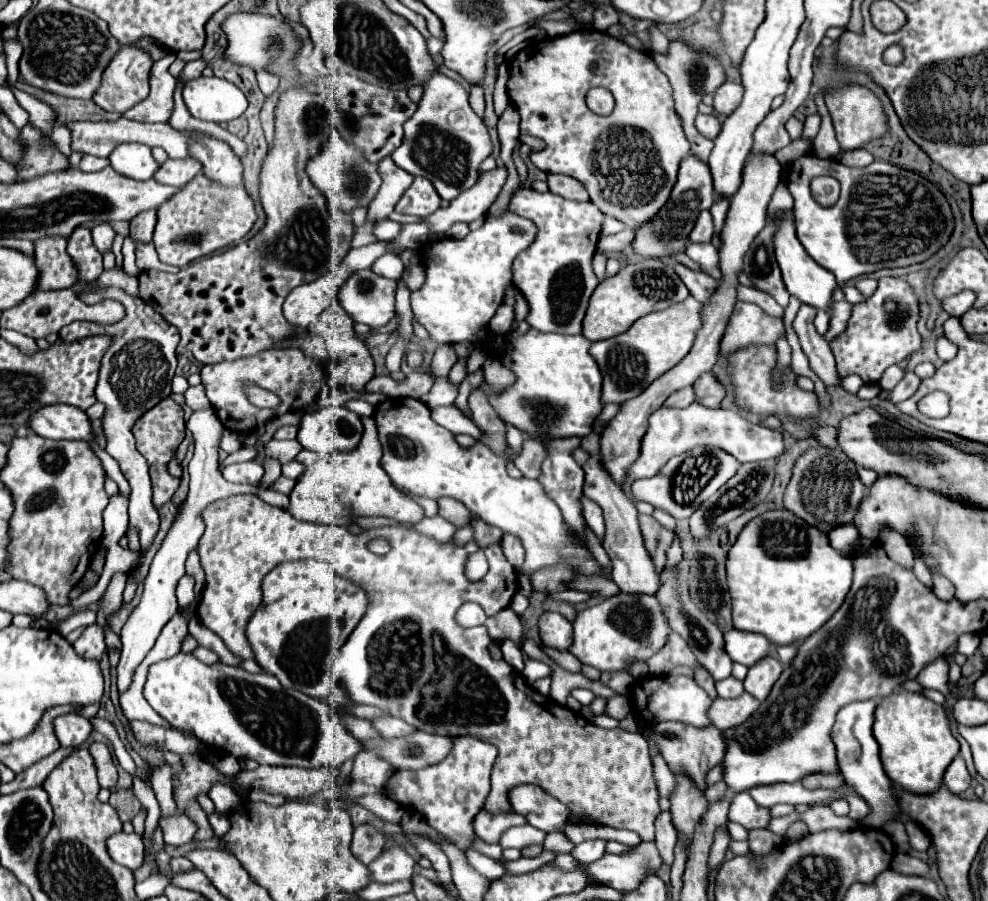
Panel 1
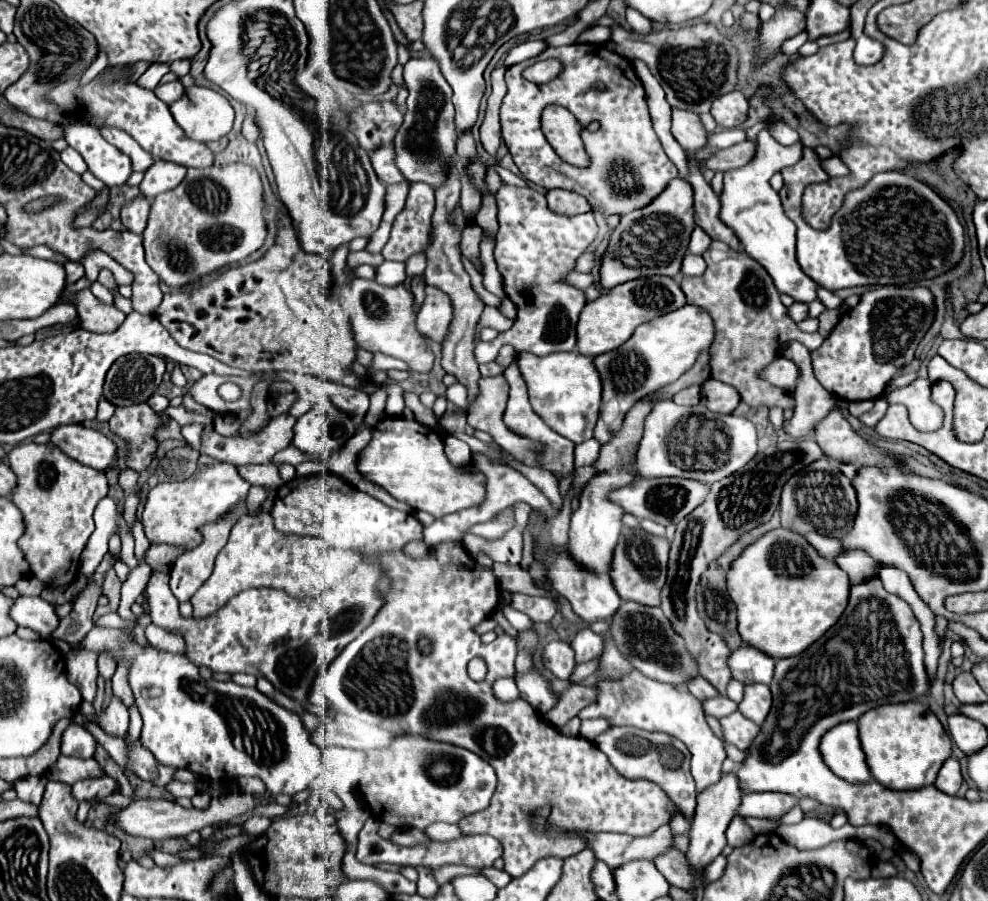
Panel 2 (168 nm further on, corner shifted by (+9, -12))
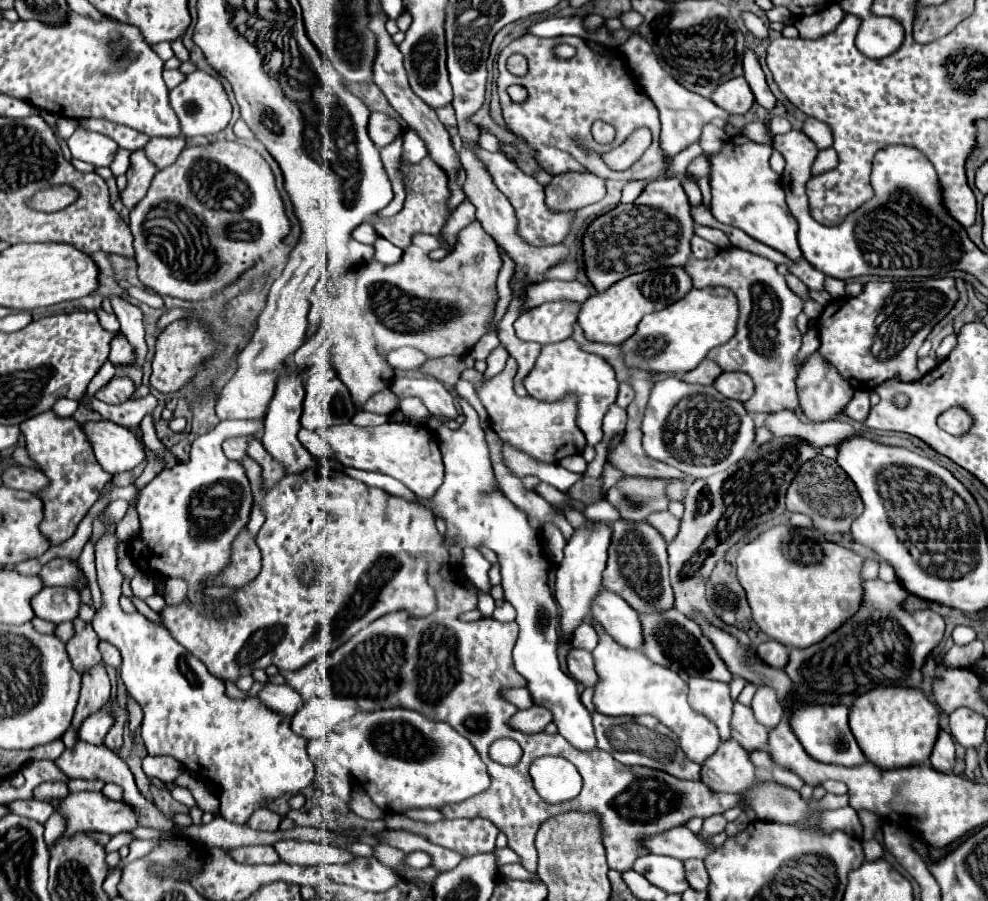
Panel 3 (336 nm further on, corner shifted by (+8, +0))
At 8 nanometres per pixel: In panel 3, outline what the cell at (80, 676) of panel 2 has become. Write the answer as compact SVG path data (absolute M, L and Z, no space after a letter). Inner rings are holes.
M104 664L96 666L94 670L90 670L88 674L82 676L82 690L80 690L80 700L76 706L76 716L72 720L74 732L78 734L82 722L98 712L106 702L110 700L110 680L108 674L104 670Z

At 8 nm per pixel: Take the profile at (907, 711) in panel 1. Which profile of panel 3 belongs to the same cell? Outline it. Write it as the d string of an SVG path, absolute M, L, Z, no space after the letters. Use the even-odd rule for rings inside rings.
M874 688L860 694L850 706L850 730L862 752L880 768L900 768L926 762L940 730L940 710L920 688Z

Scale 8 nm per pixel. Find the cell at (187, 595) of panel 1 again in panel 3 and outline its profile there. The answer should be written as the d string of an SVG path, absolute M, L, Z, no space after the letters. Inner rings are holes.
M168 580L166 582L166 592L164 592L166 604L170 606L182 604L184 592L188 592L188 584L184 584L184 580Z

